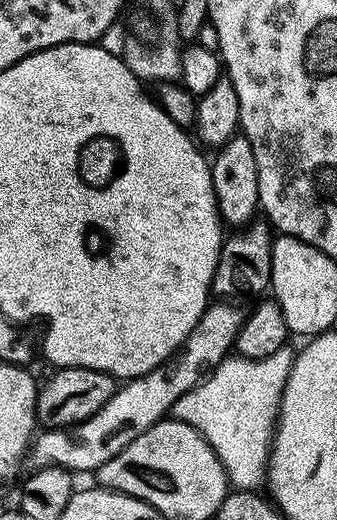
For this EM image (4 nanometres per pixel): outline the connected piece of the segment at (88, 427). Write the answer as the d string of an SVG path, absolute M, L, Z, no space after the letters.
M234 303L209 304L204 313L198 319L194 331L186 335L184 344L167 364L154 367L154 371L144 373L141 377L125 380L117 388L116 393L90 419L66 429L45 428L35 434L30 446L30 461L37 469L47 465L57 465L69 471L76 469L89 469L95 471L102 467L118 451L122 451L138 435L150 431L158 422L169 416L174 403L186 395L204 380L236 344L236 336L242 327L246 316L245 310L240 310Z

